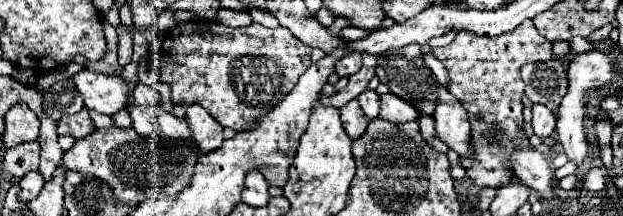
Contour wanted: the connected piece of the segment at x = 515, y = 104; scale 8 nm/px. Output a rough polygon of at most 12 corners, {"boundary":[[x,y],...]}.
{"boundary":[[533,20],[493,38],[457,30],[431,54],[469,114],[481,188],[517,182],[523,132],[519,68],[549,60]]}

